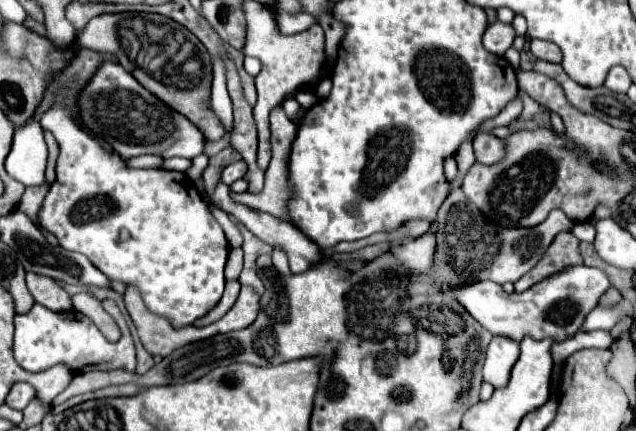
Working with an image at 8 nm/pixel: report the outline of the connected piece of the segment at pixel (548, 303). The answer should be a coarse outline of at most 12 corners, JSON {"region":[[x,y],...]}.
{"region":[[572,265],[524,293],[498,283],[456,299],[494,335],[564,341],[610,289]]}

